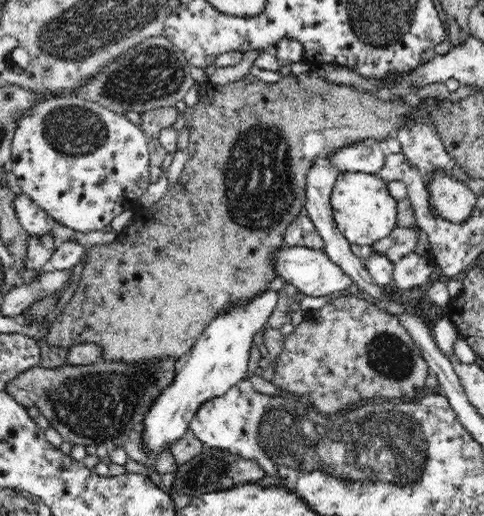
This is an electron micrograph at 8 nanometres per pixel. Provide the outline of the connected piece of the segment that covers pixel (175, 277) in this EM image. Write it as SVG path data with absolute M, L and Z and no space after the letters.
M286 72L280 78L280 81L274 83L264 82L256 76L248 73L240 79L227 83L226 85L212 84L204 82L199 84L199 100L190 108L187 108L182 114L186 119L186 125L189 130L188 157L175 185L168 188L168 193L164 195L162 201L154 203L148 209L140 209L140 235L142 235L142 249L134 243L134 227L128 224L128 229L124 230L124 237L116 241L102 242L94 244L85 251L82 262L82 273L79 278L74 295L70 298L61 313L52 322L41 337L41 341L46 347L64 347L71 348L75 345L96 343L101 349L101 355L105 361L116 361L127 363L135 367L138 363L146 361L166 359L182 360L192 349L196 340L213 319L218 315L226 313L228 309L252 301L256 295L264 293L270 289L270 283L277 276L275 271L269 265L272 251L278 249L284 244L284 233L292 221L298 217L300 210L305 207L306 203L306 174L311 168L313 160L332 154L336 148L351 144L355 141L374 138L382 141L386 136L395 136L397 130L406 117L416 109L419 100L409 99L409 101L384 100L380 95L374 96L369 93L358 92L349 86L338 86L328 84L317 73L303 72L301 74L292 74Z

